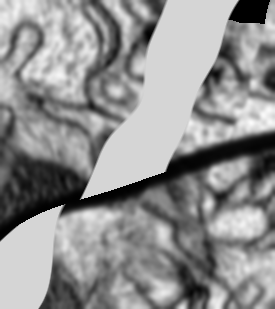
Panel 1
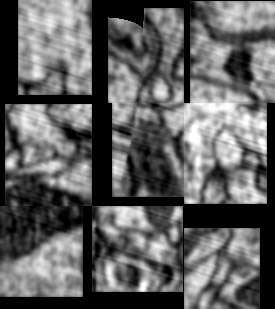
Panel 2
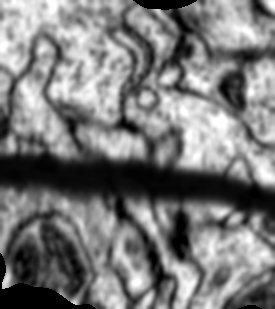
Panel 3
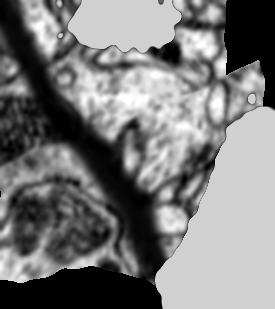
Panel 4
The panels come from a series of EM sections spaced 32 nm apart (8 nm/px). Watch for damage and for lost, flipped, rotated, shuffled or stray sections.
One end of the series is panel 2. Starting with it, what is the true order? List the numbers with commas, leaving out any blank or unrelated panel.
2, 3, 1, 4

